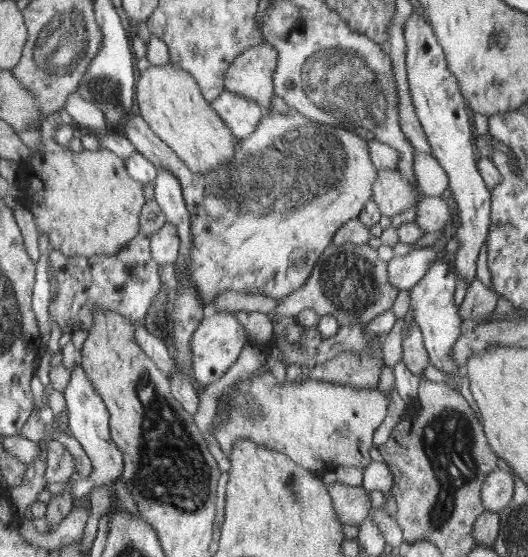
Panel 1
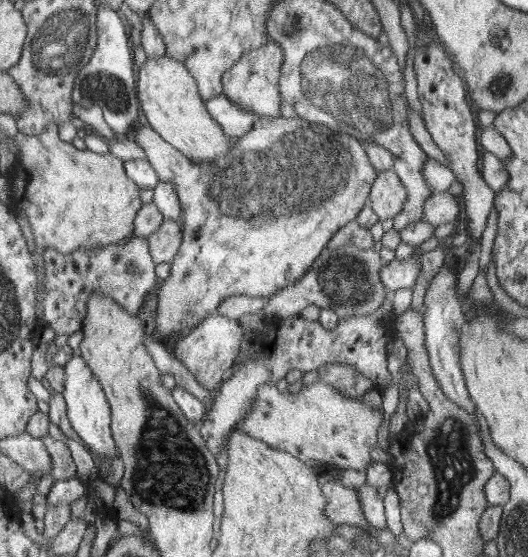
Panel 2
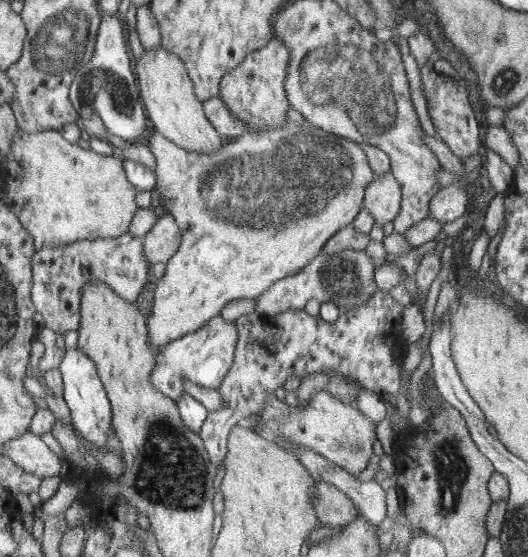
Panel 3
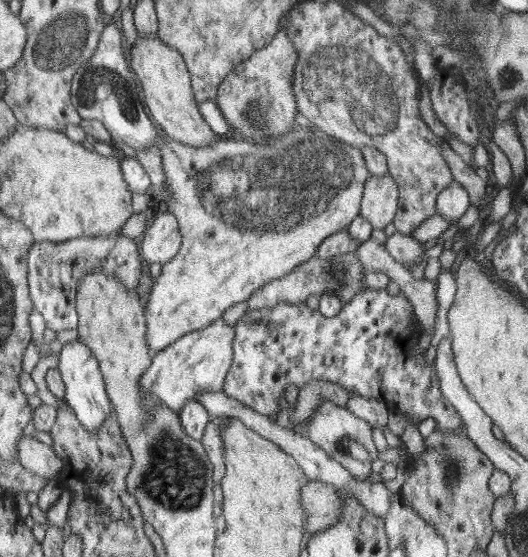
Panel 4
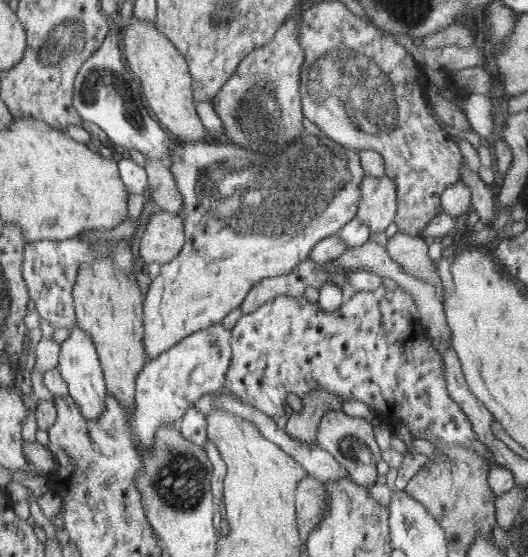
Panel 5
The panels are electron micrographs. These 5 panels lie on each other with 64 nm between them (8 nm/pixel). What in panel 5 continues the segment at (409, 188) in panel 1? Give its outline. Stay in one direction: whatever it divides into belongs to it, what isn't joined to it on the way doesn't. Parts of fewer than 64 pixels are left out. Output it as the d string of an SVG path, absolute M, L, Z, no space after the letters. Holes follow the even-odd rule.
M385 174L373 178L364 176L360 208L356 217L367 226L371 236L383 233L396 216L396 189L394 181L387 180Z

